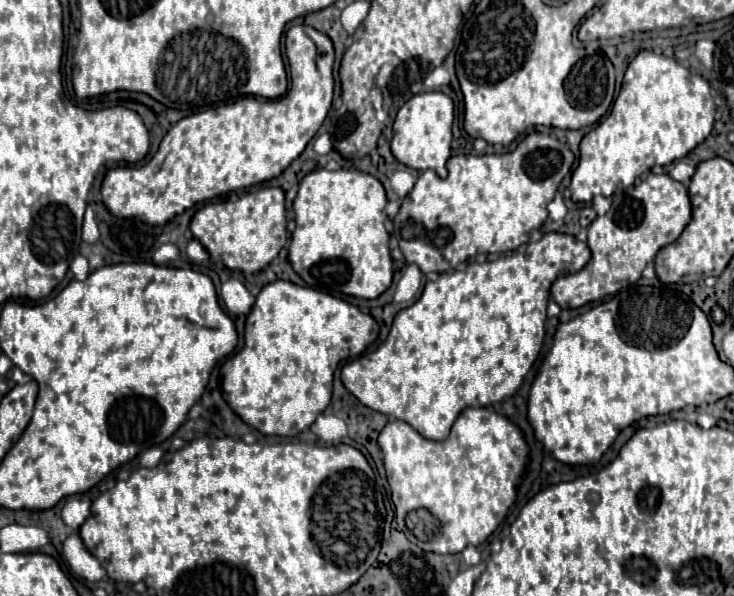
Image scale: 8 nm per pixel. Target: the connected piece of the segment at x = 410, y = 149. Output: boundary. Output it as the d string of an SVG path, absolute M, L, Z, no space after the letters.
M429 91L413 95L399 111L393 121L391 151L403 165L425 171L433 169L439 177L447 177L445 163L451 157L451 125L453 125L453 101L441 91Z

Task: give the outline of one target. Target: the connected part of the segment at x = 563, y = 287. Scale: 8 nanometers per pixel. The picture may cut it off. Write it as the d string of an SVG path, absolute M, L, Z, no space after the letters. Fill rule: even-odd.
M649 173L639 185L625 189L619 197L615 195L611 209L589 225L589 263L579 273L555 279L551 285L551 299L563 309L577 309L617 293L617 281L635 283L657 251L673 243L689 221L691 203L687 187L667 173Z

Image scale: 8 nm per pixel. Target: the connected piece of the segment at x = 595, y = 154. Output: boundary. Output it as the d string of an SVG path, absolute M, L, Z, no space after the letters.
M639 51L637 57L629 63L621 91L609 111L597 127L593 127L579 145L579 165L571 175L571 199L575 203L591 203L595 195L611 197L619 187L629 187L637 177L645 175L647 169L655 165L669 165L675 159L685 157L695 149L713 129L715 121L715 103L709 93L709 83L699 75L693 75L677 59L657 55L653 51Z

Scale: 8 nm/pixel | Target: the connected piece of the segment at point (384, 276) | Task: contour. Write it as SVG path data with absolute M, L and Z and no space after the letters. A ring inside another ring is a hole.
M341 168L339 171L315 169L307 173L301 183L297 197L293 201L295 211L295 231L291 233L289 263L297 275L313 289L325 293L355 295L361 299L379 297L393 281L391 253L389 253L389 233L385 231L385 189L383 185L367 173L357 169Z

